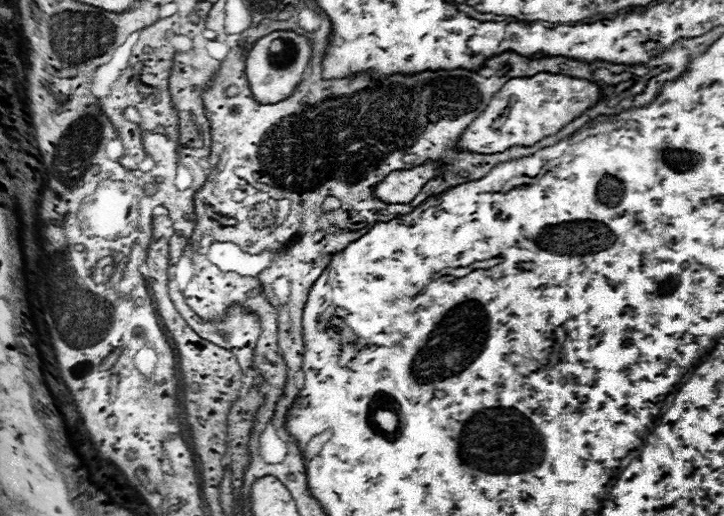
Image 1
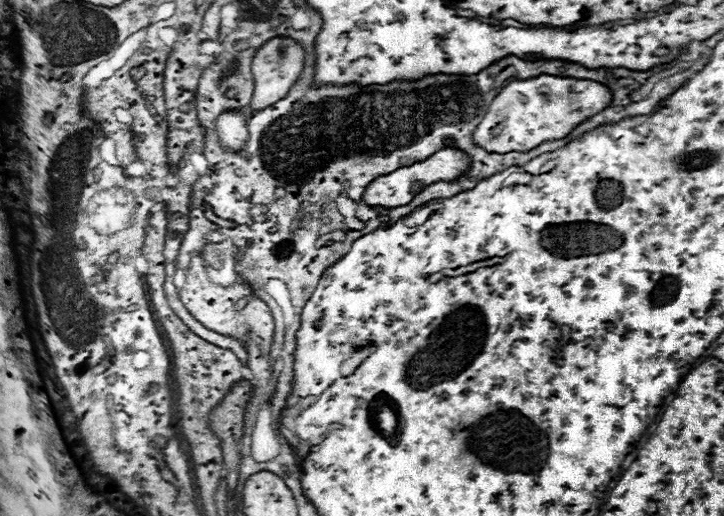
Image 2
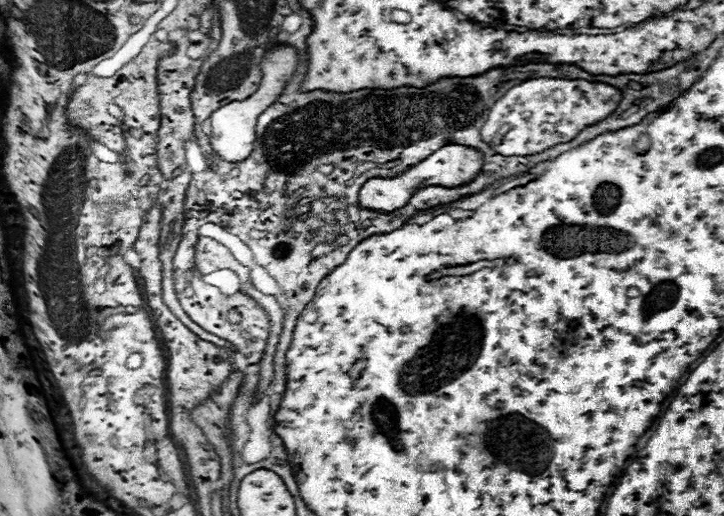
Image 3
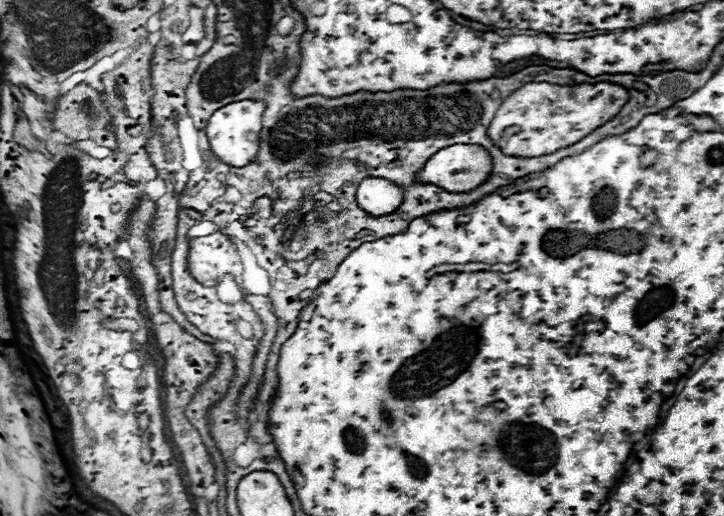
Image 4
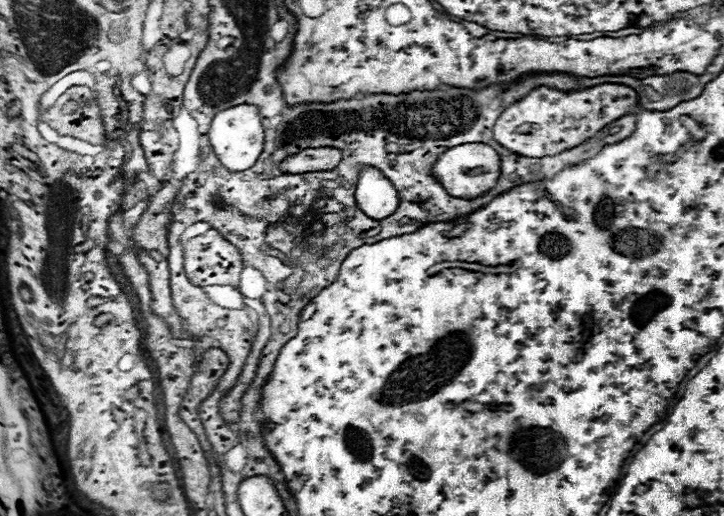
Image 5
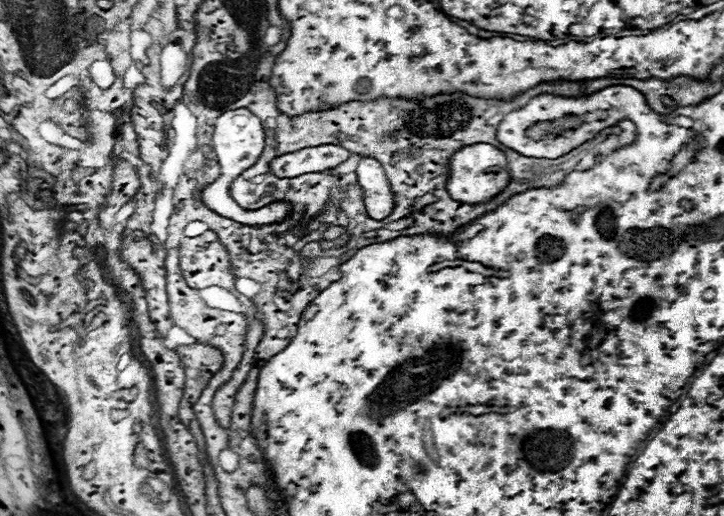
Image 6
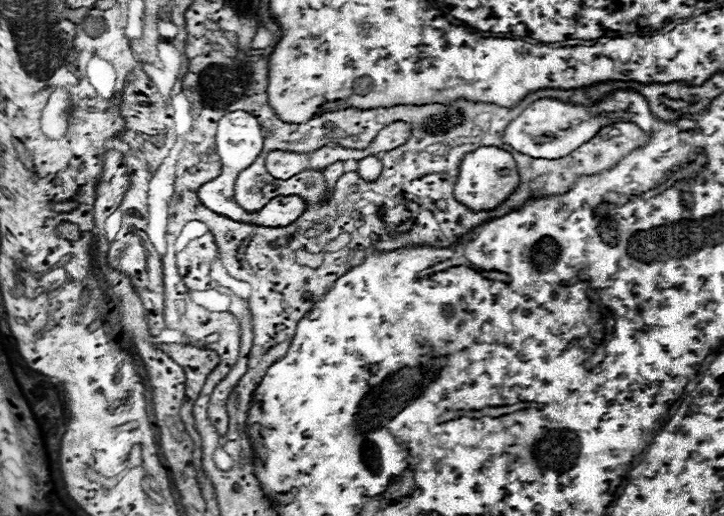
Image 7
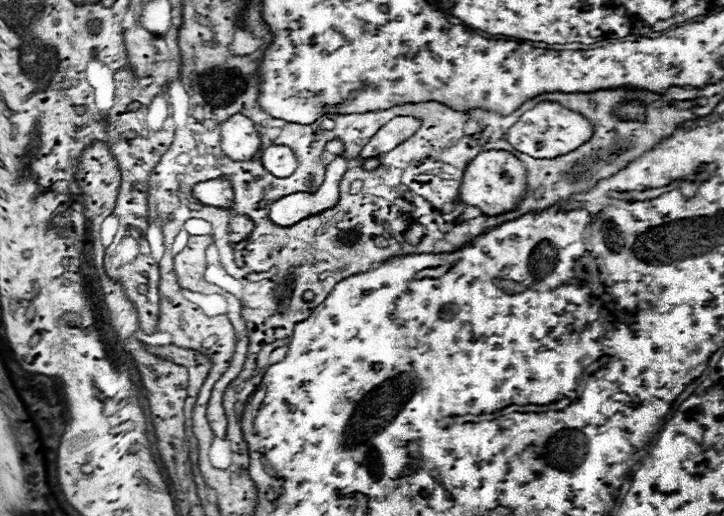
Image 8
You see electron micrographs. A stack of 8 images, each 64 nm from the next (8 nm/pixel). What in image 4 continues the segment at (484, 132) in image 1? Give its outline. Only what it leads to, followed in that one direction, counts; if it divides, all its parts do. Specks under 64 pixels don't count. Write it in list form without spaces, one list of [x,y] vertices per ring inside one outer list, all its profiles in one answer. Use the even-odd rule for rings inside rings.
[[[528,82],[512,92],[496,110],[486,134],[508,156],[534,158],[578,142],[582,136],[612,120],[628,100],[628,90],[610,84],[560,86],[550,82]]]

